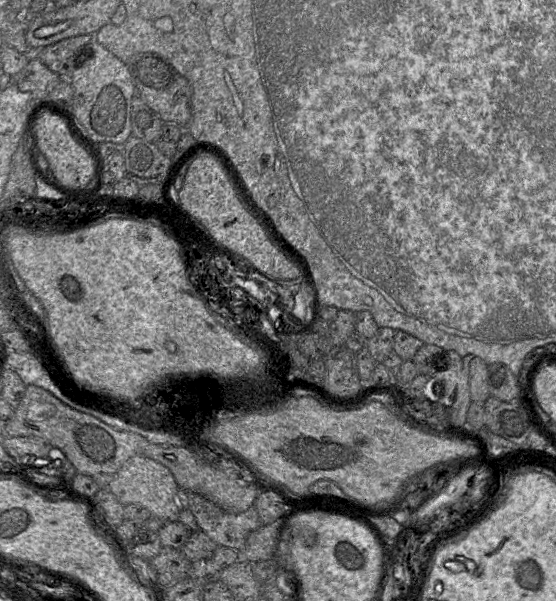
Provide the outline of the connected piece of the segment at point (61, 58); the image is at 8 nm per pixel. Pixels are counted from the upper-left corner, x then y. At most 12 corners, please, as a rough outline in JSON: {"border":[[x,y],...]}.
{"border":[[94,35],[63,39],[33,52],[48,69],[68,78],[77,52]]}

